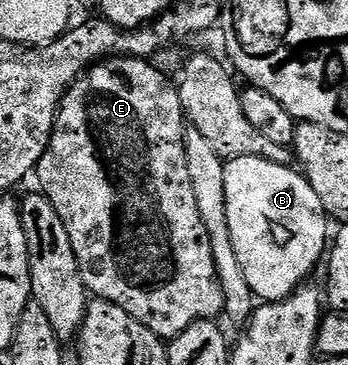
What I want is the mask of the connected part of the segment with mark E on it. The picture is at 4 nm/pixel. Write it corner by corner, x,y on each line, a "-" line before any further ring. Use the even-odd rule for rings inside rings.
113,56
92,65
68,87
60,103
60,113
56,115
50,146
46,154
42,154
34,173
35,179
40,179
39,191
52,203
54,210
58,210
58,218
66,222
66,234
70,234
70,246
74,246
85,288
93,297
114,302
114,306
122,306
122,310
126,310
130,318
138,318
138,322
142,322
146,330
165,342
175,340
199,320
215,321
216,315
219,317
224,310
222,282
218,282
210,234
202,222
202,214
198,214
198,202
194,198
194,189
190,186
190,170
186,170
185,131
186,117
180,101
179,87
173,81
171,84
148,60
138,60
135,56

